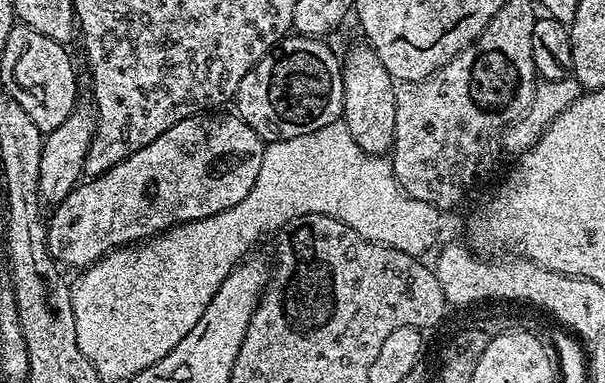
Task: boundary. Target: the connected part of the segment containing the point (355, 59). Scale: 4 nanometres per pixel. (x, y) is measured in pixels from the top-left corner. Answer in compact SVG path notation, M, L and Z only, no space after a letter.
M366 44L355 46L341 58L343 72L343 117L341 121L349 128L349 136L367 154L386 155L395 139L397 122L396 83L385 72L385 64L377 60L373 48Z

